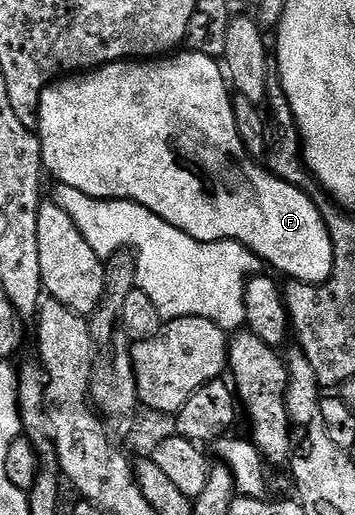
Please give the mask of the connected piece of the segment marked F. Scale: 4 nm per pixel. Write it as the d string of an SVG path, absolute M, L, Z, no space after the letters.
M184 49L179 53L169 54L167 57L157 57L147 61L125 61L122 63L108 63L105 67L94 67L91 71L73 73L67 77L61 77L42 93L40 98L40 122L38 134L40 136L40 157L43 166L57 180L57 184L65 187L73 187L82 193L86 193L95 199L129 199L131 203L142 205L150 209L162 221L174 225L174 229L186 232L203 243L217 243L219 239L235 239L237 243L251 249L265 264L273 267L273 272L281 271L288 275L289 280L298 283L322 284L332 276L334 265L334 249L330 241L330 233L310 197L299 186L287 183L276 175L267 171L267 166L259 167L257 160L249 155L238 137L238 125L234 121L234 109L232 108L233 92L222 70L221 64L215 59L206 57L202 53Z

